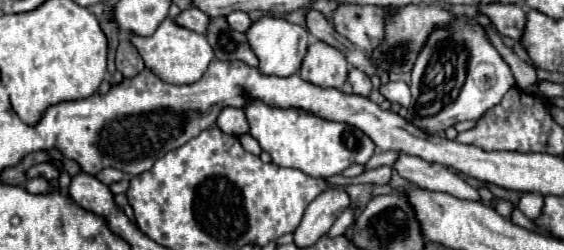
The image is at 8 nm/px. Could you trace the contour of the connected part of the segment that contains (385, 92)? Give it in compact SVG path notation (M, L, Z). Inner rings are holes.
M403 81L381 85L381 87L379 87L379 91L381 91L381 95L383 95L385 99L389 99L391 103L399 103L399 105L409 105L411 93L409 93L409 85L407 85L407 83L403 83Z

